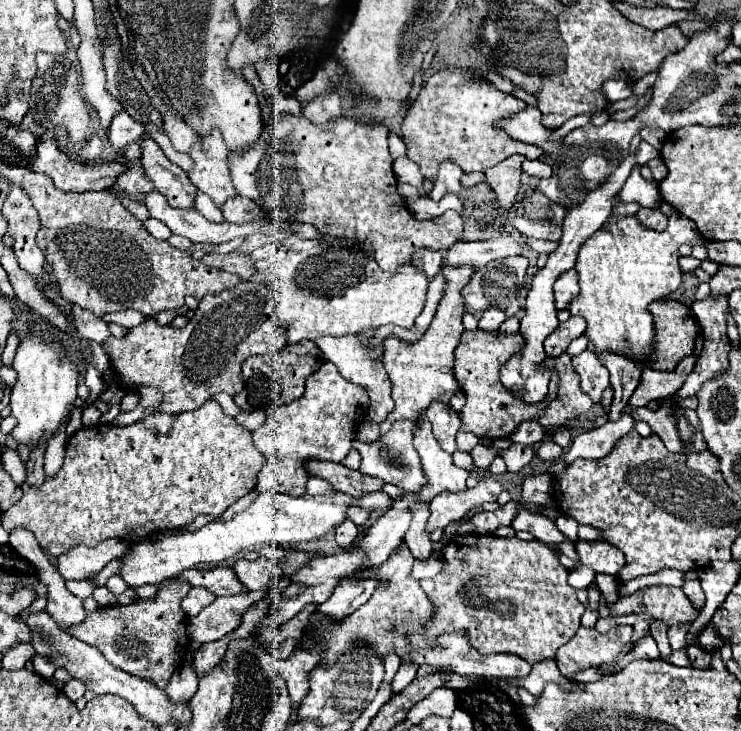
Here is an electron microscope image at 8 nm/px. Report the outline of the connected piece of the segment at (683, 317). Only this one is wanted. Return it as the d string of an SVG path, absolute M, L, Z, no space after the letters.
M658 300L650 306L658 332L658 360L650 364L656 370L674 372L678 362L694 352L694 342L702 332L692 310L676 300Z

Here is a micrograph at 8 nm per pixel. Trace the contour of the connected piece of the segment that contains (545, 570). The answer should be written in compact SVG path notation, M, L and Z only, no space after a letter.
M468 534L452 536L442 550L444 568L434 578L422 578L422 590L436 606L436 618L430 622L430 636L438 632L466 632L470 644L482 654L516 654L530 664L546 658L554 658L558 648L566 644L580 628L584 604L576 598L576 590L568 584L568 572L560 564L558 554L540 540L498 538L492 534Z

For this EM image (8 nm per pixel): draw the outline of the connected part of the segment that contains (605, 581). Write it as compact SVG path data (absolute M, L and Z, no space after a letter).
M597 573L596 583L608 604L615 603L619 596L617 591L617 578L614 575Z

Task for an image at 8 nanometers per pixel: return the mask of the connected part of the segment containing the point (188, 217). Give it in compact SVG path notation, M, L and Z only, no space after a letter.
M150 192L150 196L144 198L144 204L148 206L150 216L162 220L172 230L172 234L180 234L200 244L220 244L220 242L230 242L234 238L246 238L250 234L262 232L262 226L264 226L262 222L214 224L214 222L208 222L196 208L188 208L188 210L170 208L164 196L158 192Z

